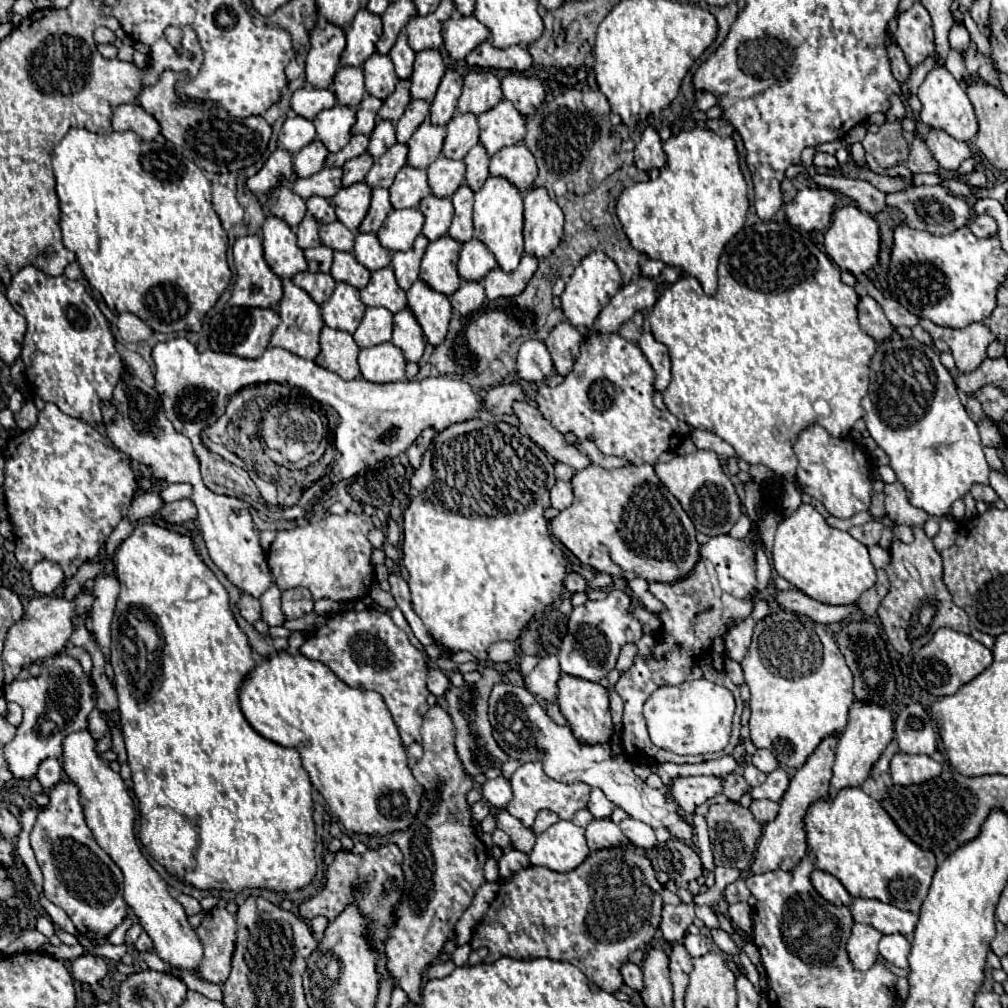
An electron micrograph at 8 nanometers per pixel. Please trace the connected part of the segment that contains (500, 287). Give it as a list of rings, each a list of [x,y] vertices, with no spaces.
[[[524,254],[520,260],[520,266],[506,274],[500,268],[494,268],[486,278],[484,278],[484,290],[486,290],[486,298],[488,300],[496,300],[496,298],[506,298],[506,296],[516,296],[520,294],[526,284],[530,282],[532,274],[536,272],[538,260],[534,256]]]

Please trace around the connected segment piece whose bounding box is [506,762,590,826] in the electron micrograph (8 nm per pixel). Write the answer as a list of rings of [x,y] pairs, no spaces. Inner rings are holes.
[[[526,762],[522,764],[514,776],[510,778],[512,780],[512,790],[514,790],[514,798],[512,802],[508,804],[508,812],[518,818],[524,826],[530,826],[538,814],[538,810],[546,808],[546,810],[552,810],[556,812],[562,820],[572,820],[574,814],[582,808],[586,808],[588,804],[588,796],[590,796],[590,786],[586,786],[584,782],[578,782],[578,784],[564,784],[564,782],[556,782],[552,780],[550,776],[546,776],[544,772],[544,766],[542,762]]]

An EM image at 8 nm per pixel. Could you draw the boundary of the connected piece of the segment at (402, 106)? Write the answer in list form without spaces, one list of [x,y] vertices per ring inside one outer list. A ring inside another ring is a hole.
[[[398,80],[394,94],[384,100],[378,116],[382,120],[390,120],[394,124],[394,122],[398,122],[402,118],[402,114],[404,114],[410,100],[412,100],[410,98],[410,82],[408,80]]]

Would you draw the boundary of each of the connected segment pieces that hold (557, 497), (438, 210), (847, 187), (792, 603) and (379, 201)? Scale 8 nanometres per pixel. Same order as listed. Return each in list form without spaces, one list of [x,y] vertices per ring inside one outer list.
[[[556,480],[554,488],[550,490],[550,504],[552,504],[552,508],[564,510],[564,508],[568,508],[572,502],[574,502],[574,492],[572,492],[570,482]]]
[[[426,196],[418,210],[424,214],[426,222],[424,222],[424,228],[422,228],[422,234],[434,242],[442,236],[448,234],[448,228],[450,228],[450,222],[452,222],[452,216],[454,216],[454,206],[450,200],[446,198],[436,198],[436,196]]]
[[[828,174],[826,176],[814,176],[814,182],[824,186],[824,188],[838,190],[838,192],[846,194],[848,198],[852,198],[858,204],[860,210],[866,210],[868,214],[876,214],[886,206],[884,204],[886,194],[880,192],[878,188],[874,188],[870,182],[844,176],[828,176]]]
[[[776,592],[776,602],[792,612],[804,614],[808,618],[812,618],[814,622],[820,624],[832,624],[832,622],[840,622],[842,618],[854,614],[858,610],[858,604],[848,604],[848,606],[830,606],[824,602],[818,602],[802,592]]]
[[[376,188],[372,190],[372,202],[370,202],[370,210],[366,214],[366,218],[362,220],[360,224],[360,232],[370,232],[370,234],[376,234],[382,226],[382,222],[386,220],[388,212],[392,210],[390,206],[390,200],[388,200],[388,190],[384,188]]]

